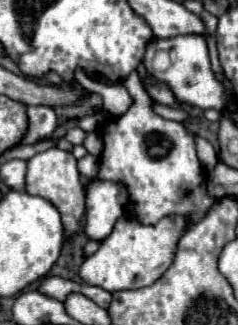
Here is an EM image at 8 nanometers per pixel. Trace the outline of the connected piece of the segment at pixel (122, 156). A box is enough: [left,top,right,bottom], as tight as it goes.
[98,71,214,223]

